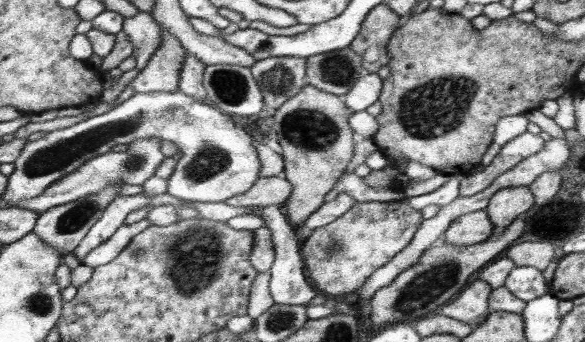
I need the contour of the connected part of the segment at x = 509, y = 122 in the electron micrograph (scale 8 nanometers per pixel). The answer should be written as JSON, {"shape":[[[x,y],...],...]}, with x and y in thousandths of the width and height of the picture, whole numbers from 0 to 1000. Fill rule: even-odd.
{"shape":[[[867,336],[850,357],[836,436],[827,447],[822,480],[836,482],[853,439],[870,412],[901,383],[904,354],[892,336]]]}

